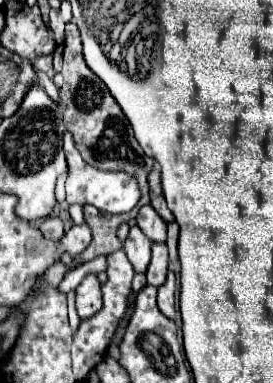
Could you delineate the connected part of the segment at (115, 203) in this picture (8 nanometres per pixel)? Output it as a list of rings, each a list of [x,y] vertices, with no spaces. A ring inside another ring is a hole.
[[[65,132],[63,148],[65,148],[65,156],[69,166],[67,176],[67,202],[69,202],[69,206],[85,200],[83,204],[93,204],[95,208],[99,208],[103,212],[119,214],[119,212],[129,212],[139,202],[141,194],[139,194],[139,186],[135,176],[127,176],[125,172],[105,172],[103,174],[101,170],[83,162],[69,132]],[[103,178],[111,178],[111,180],[103,180]],[[83,180],[87,180],[87,182],[83,182]]]

